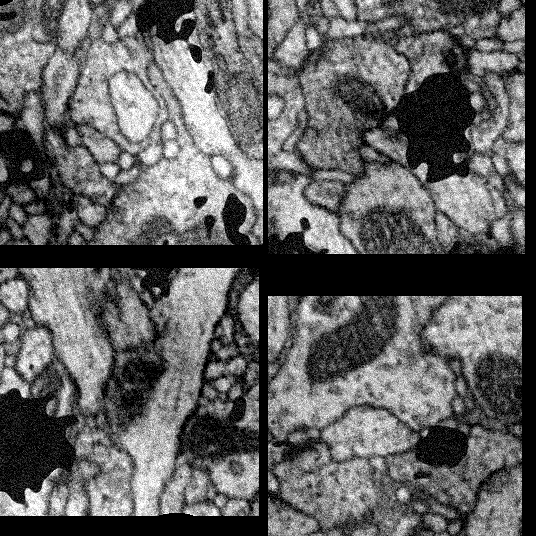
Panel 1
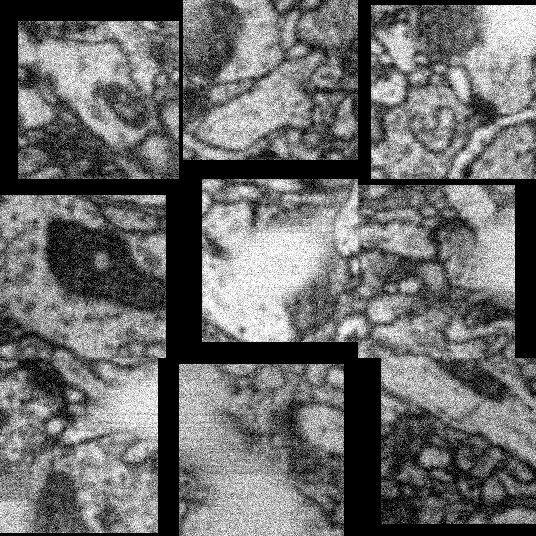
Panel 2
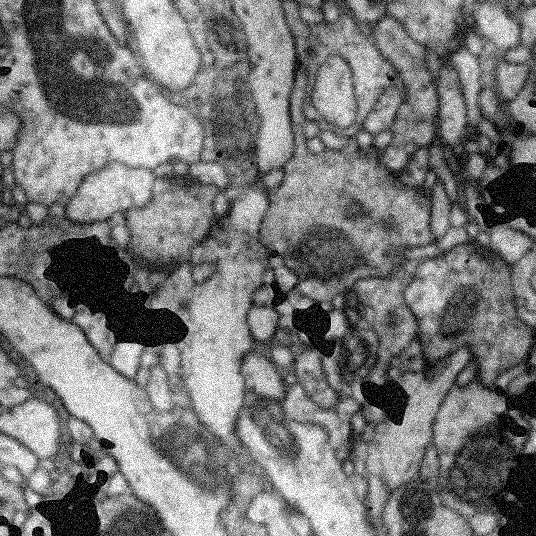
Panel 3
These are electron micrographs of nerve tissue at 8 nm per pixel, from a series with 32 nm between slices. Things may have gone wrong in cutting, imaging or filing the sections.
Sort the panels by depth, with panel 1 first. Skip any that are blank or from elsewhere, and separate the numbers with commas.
1, 3, 2

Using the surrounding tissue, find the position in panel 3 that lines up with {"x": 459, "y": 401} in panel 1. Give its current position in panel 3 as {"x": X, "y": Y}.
{"x": 15, "y": 195}

